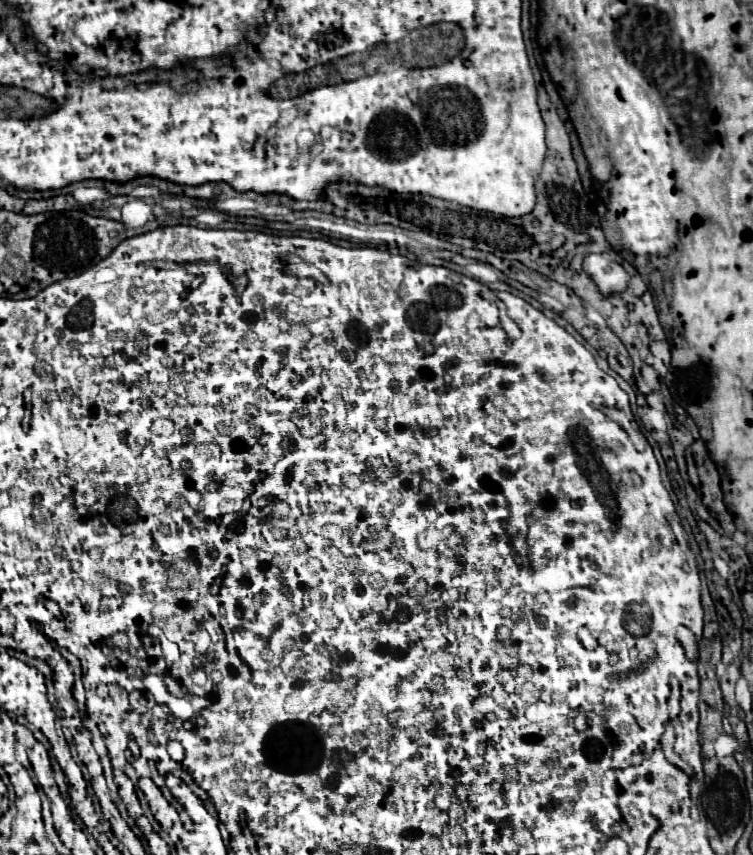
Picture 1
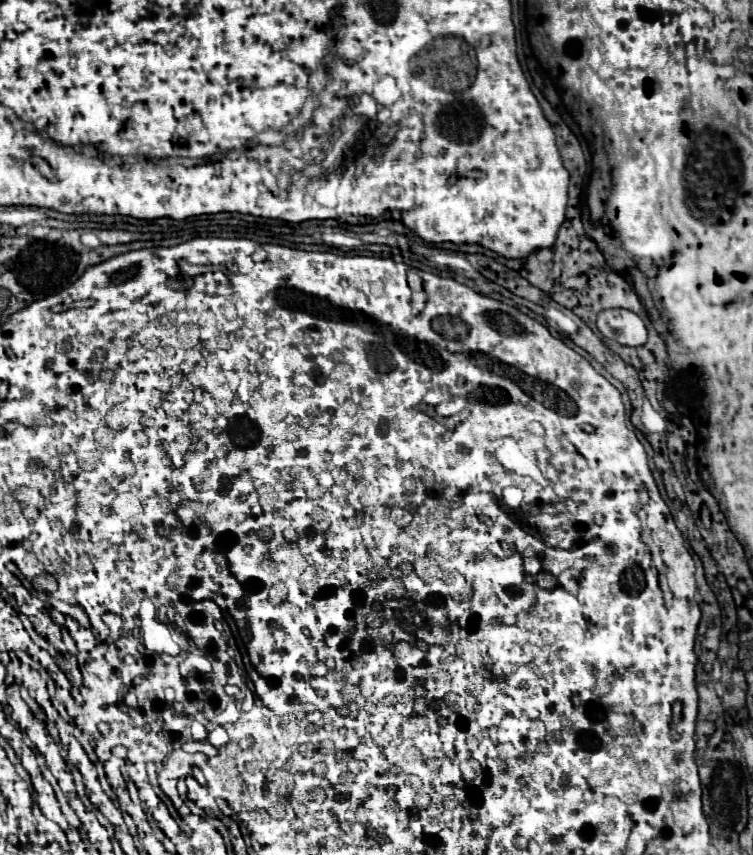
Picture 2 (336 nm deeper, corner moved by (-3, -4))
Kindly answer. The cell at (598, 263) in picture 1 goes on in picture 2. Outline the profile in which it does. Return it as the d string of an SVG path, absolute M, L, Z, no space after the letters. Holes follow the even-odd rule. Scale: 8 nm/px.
M622 308L600 312L596 326L604 338L610 338L624 346L642 346L646 342L646 326L642 318Z

